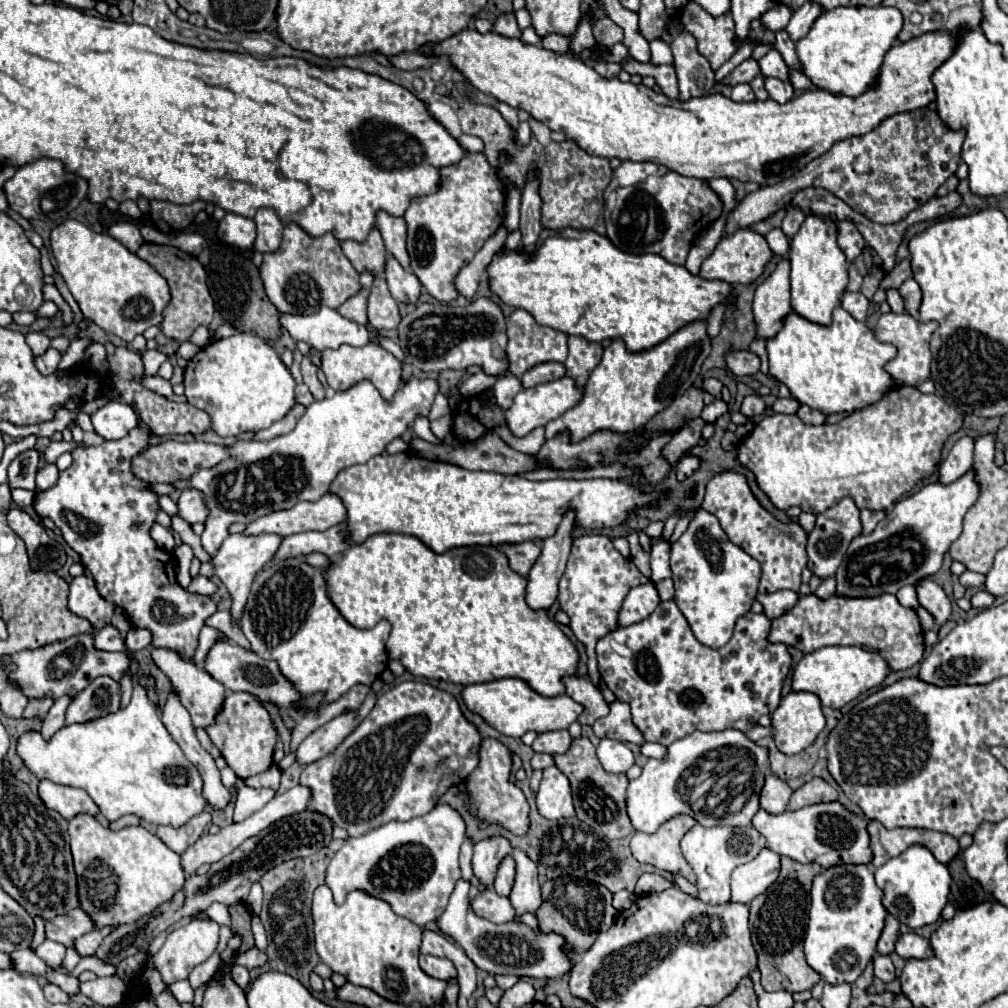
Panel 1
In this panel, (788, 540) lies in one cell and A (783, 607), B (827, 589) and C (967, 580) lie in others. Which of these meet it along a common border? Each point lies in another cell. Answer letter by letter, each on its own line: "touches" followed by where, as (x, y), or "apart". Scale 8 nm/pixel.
A: touches (780, 589)
B: apart
C: apart

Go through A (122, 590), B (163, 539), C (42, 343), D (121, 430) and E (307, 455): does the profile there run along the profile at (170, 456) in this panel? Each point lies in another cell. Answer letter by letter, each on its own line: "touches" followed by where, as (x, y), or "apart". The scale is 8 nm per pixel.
A: touches (130, 467)
B: apart
C: apart
D: apart
E: touches (212, 466)

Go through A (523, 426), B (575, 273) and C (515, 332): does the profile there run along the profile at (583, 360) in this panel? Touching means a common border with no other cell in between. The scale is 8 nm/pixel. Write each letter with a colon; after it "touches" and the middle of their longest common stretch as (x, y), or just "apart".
A: touches (574, 379)
B: touches (585, 338)
C: touches (567, 349)

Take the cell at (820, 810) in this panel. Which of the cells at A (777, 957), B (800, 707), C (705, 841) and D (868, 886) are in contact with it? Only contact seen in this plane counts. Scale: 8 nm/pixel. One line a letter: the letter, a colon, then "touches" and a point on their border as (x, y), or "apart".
A: touches (802, 863)
B: apart
C: touches (761, 834)
D: touches (846, 864)

